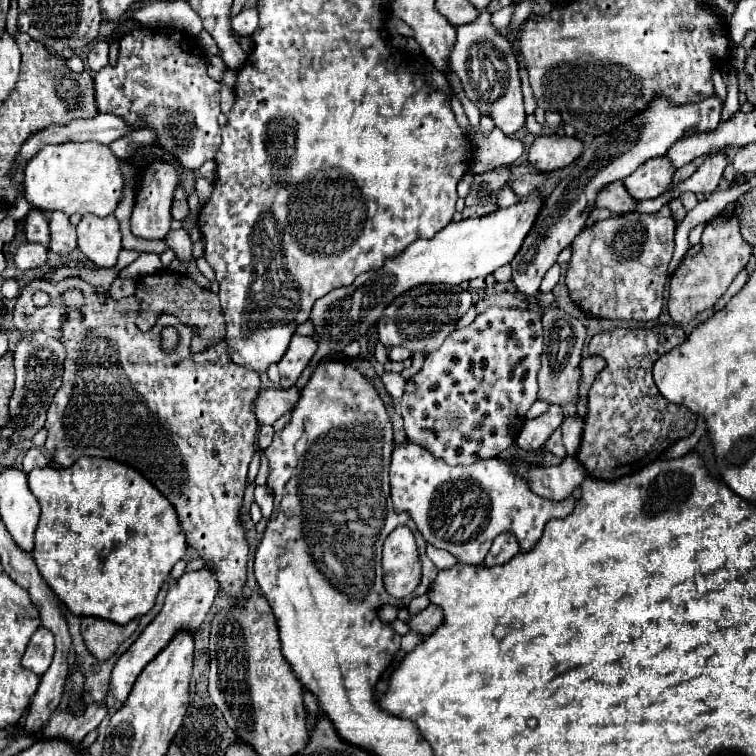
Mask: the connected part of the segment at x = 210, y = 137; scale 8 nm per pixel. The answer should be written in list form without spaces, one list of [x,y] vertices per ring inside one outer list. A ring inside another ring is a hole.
[[[172,27],[164,29],[134,29],[126,33],[120,41],[118,61],[114,65],[102,67],[94,75],[96,83],[96,107],[118,115],[134,129],[152,129],[156,133],[156,143],[186,169],[198,169],[204,161],[214,159],[220,147],[220,83],[210,79],[206,71],[206,59],[198,49],[196,41]]]

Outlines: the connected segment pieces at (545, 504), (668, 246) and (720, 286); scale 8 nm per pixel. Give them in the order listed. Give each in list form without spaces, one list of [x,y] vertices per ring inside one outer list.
[[[414,443],[394,447],[390,485],[394,511],[408,511],[430,545],[446,549],[460,563],[470,565],[484,561],[494,537],[502,531],[512,531],[518,537],[522,553],[532,551],[542,537],[544,525],[550,519],[566,517],[576,505],[574,497],[560,503],[538,497],[506,459],[486,459],[472,465],[450,467]]]
[[[668,205],[658,213],[628,213],[620,217],[612,217],[606,221],[596,221],[592,227],[580,231],[580,235],[572,243],[572,259],[566,269],[566,289],[570,301],[578,303],[578,307],[590,313],[596,319],[632,319],[632,321],[654,321],[662,311],[662,291],[668,277],[668,263],[674,253],[674,231],[676,221],[670,215]]]
[[[718,215],[710,219],[704,227],[702,241],[696,247],[690,247],[684,261],[672,273],[670,279],[670,297],[668,313],[674,323],[688,323],[698,313],[710,309],[734,281],[738,271],[742,271],[752,255],[752,245],[746,243],[740,235],[740,225],[736,215]]]

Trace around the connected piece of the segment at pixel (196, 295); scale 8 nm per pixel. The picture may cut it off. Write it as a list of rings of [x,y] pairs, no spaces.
[[[158,271],[154,275],[146,275],[146,277],[138,279],[138,287],[136,287],[134,295],[140,301],[140,315],[136,319],[136,325],[142,331],[152,329],[156,325],[158,315],[168,313],[168,315],[178,317],[184,325],[196,329],[196,333],[192,335],[192,345],[190,345],[190,349],[194,353],[204,351],[206,347],[212,347],[214,343],[224,339],[224,315],[220,311],[218,295],[212,293],[210,289],[202,289],[186,275],[178,275],[178,273],[170,273],[170,271]]]

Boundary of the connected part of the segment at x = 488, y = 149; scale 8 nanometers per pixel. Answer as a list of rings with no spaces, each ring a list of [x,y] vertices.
[[[450,71],[452,77],[452,83],[456,85],[456,97],[462,101],[464,109],[466,109],[466,115],[470,119],[470,125],[474,129],[474,145],[476,145],[476,151],[472,155],[472,161],[470,161],[470,173],[478,175],[478,173],[486,173],[494,167],[502,167],[502,165],[512,165],[522,153],[524,153],[524,145],[520,141],[514,141],[510,137],[506,137],[500,129],[492,129],[488,135],[484,135],[480,131],[480,111],[478,107],[466,99],[464,95],[464,89],[462,89],[462,83],[460,79],[456,77],[456,73]]]

